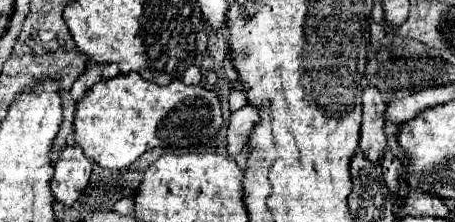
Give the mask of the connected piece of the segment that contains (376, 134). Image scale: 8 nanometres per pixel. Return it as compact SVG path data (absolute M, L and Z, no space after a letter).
M369 84L363 90L361 102L363 102L363 122L361 122L359 150L365 152L365 156L373 164L379 164L383 158L383 150L385 150L385 130L383 130L385 100L383 100L381 92Z

